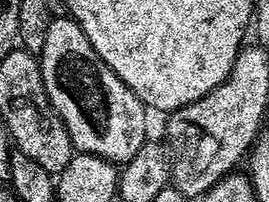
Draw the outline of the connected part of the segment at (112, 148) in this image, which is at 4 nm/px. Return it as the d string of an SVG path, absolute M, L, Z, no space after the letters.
M70 16L53 18L50 28L46 28L46 44L38 57L42 80L46 84L46 96L50 96L50 104L66 124L73 147L81 154L93 154L105 158L107 162L129 162L149 137L148 118L144 115L146 107L133 90L100 59L98 52L94 52L80 25Z

